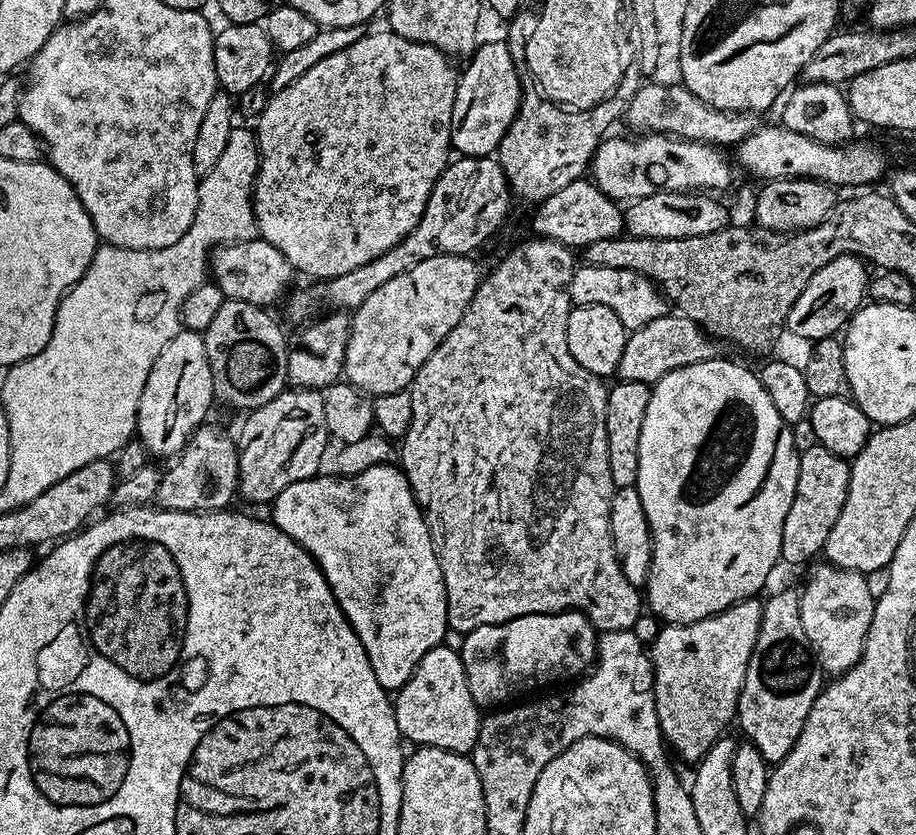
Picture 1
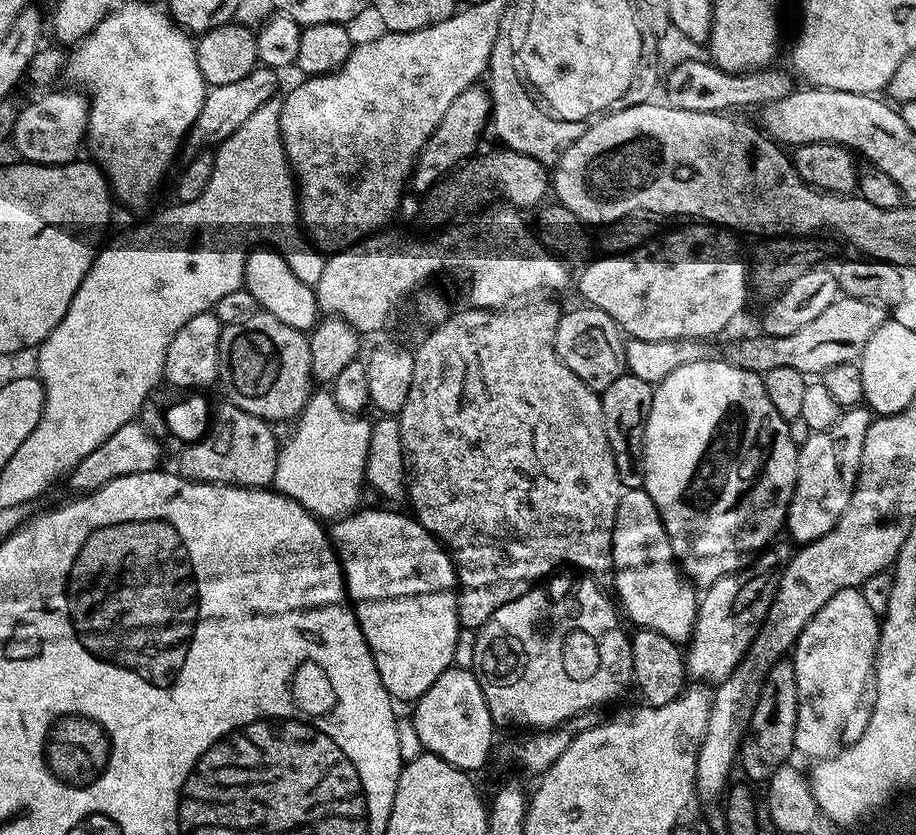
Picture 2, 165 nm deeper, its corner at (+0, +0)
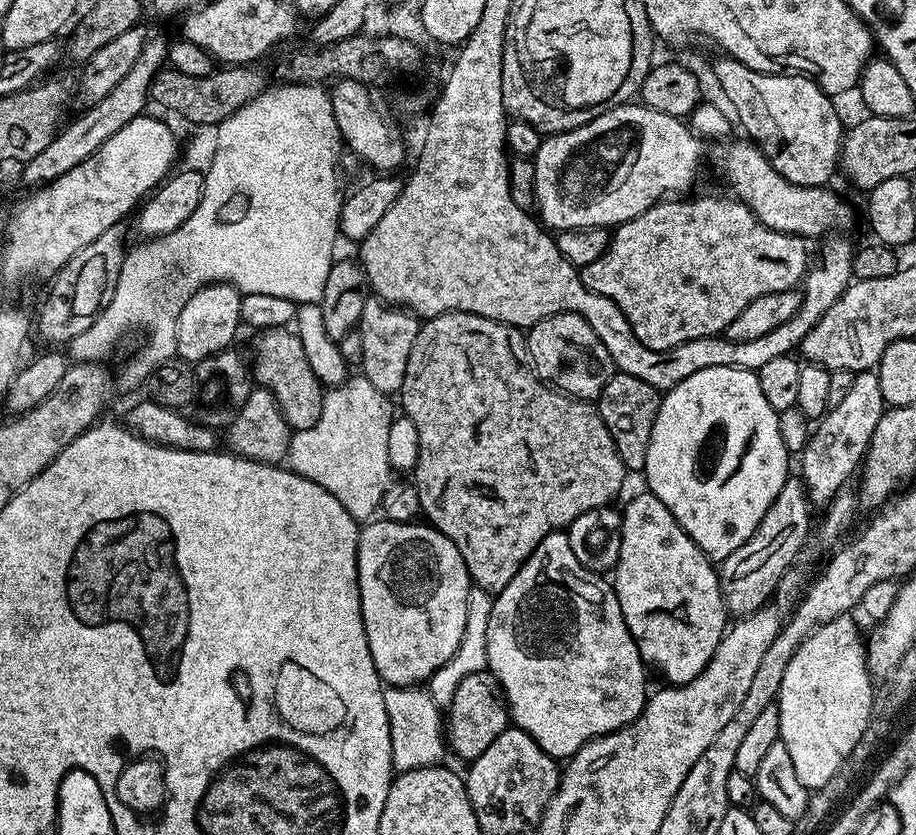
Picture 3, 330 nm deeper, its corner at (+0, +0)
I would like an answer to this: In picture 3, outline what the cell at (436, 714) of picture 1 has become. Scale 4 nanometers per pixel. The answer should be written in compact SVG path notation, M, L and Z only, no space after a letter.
M468 672L456 688L451 689L452 700L446 706L446 744L464 759L464 762L471 762L498 738L510 726L508 706L505 703L505 696L499 682L491 672Z

